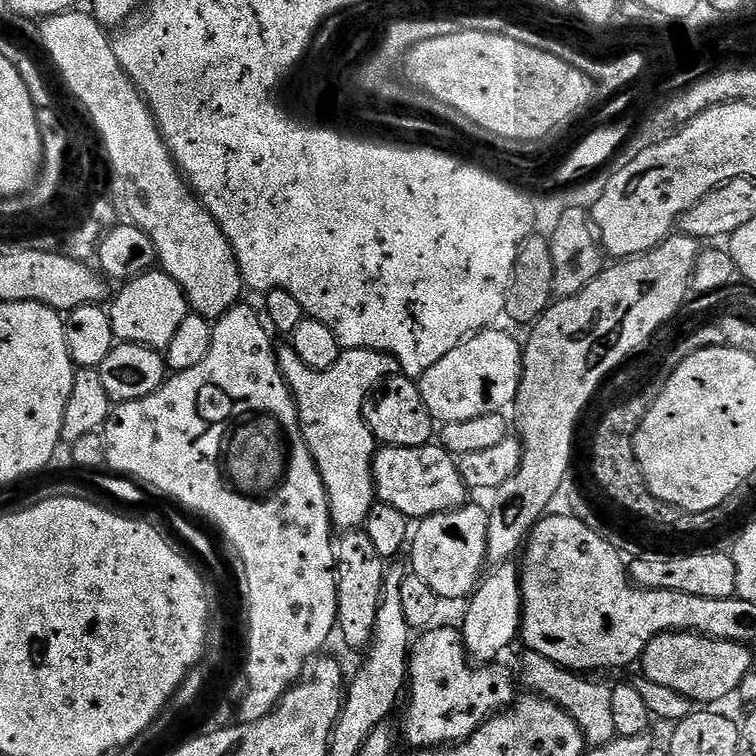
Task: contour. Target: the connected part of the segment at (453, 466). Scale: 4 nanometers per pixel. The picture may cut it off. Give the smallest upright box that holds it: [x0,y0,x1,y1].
[372,442,470,518]

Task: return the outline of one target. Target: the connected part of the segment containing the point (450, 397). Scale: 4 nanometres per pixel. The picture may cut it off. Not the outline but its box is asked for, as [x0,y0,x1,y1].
[419,326,524,424]

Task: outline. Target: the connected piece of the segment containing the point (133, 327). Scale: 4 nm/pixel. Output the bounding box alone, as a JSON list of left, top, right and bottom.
[110,270,190,350]

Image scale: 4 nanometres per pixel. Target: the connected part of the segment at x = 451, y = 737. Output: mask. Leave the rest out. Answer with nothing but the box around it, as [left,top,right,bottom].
[402,626,518,750]

